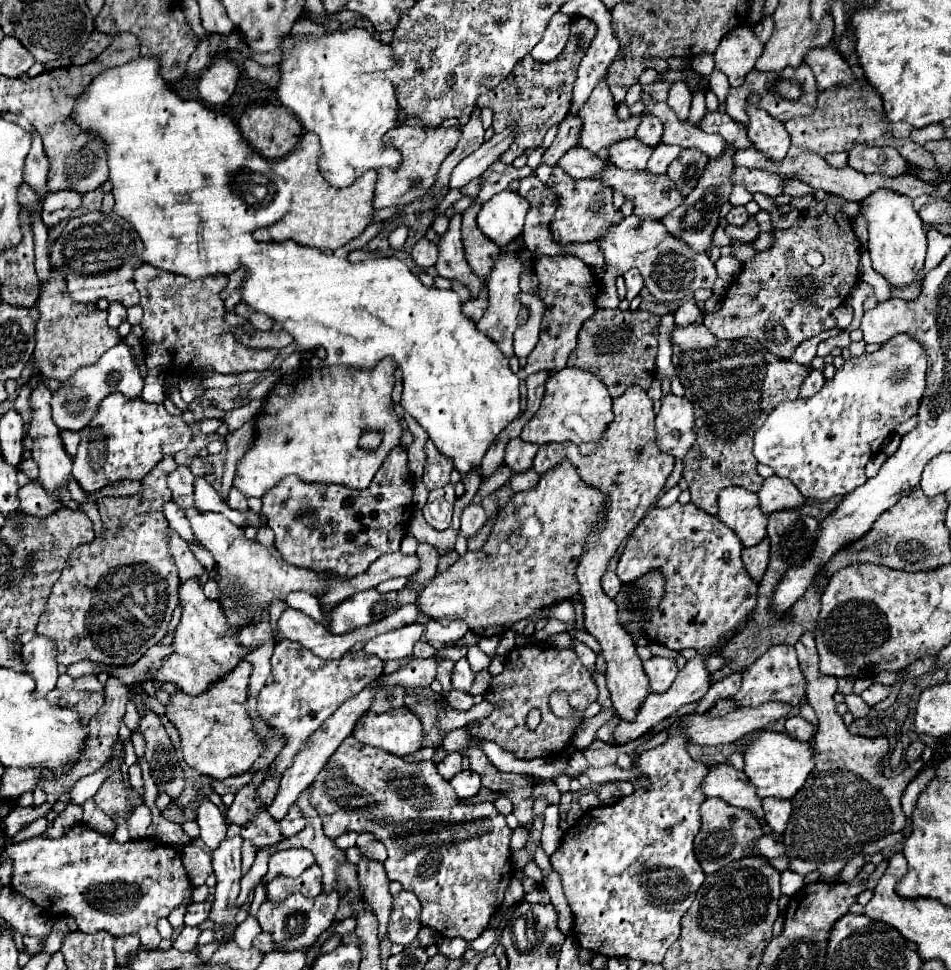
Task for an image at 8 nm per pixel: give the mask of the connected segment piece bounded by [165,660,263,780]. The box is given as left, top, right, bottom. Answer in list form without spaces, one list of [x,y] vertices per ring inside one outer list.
[[[241,660],[221,682],[211,684],[207,692],[199,696],[187,696],[175,688],[165,706],[167,718],[175,724],[181,734],[183,758],[199,774],[215,780],[225,780],[235,774],[249,772],[251,764],[261,756],[263,744],[253,734],[253,724],[247,716],[247,684],[251,676],[251,664]]]

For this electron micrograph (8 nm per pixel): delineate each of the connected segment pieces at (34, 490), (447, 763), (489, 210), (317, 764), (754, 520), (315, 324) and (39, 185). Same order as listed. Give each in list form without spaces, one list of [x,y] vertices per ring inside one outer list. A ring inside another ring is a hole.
[[[29,482],[25,486],[19,488],[19,504],[23,508],[25,514],[31,514],[31,516],[49,516],[53,514],[57,508],[61,508],[61,502],[53,496],[49,496],[41,484],[37,482]]]
[[[461,752],[447,754],[447,756],[437,764],[437,770],[439,770],[439,774],[441,774],[445,780],[451,780],[451,776],[455,776],[455,774],[461,770]]]
[[[507,188],[481,206],[477,226],[497,246],[505,246],[521,234],[527,210],[529,204],[517,192]]]
[[[367,686],[363,692],[359,692],[359,694],[353,696],[351,700],[343,702],[341,708],[335,710],[335,714],[331,714],[331,716],[323,722],[323,726],[319,728],[319,732],[315,732],[315,734],[311,736],[311,740],[309,740],[309,742],[297,752],[293,766],[291,766],[291,768],[283,774],[283,778],[281,778],[279,796],[277,796],[277,798],[273,800],[273,804],[267,808],[267,812],[269,812],[275,820],[281,820],[281,818],[287,814],[289,806],[295,804],[299,792],[305,790],[305,788],[315,780],[315,776],[323,770],[323,766],[327,764],[327,760],[331,758],[331,754],[337,750],[337,746],[339,746],[339,744],[341,744],[341,742],[353,732],[355,722],[357,722],[359,716],[369,708],[369,704],[371,704],[371,690],[369,690],[369,686]]]
[[[729,486],[719,492],[717,518],[739,534],[743,546],[759,544],[767,536],[767,514],[759,510],[755,492]]]
[[[251,240],[249,246],[241,252],[241,266],[245,268],[245,278],[239,286],[241,290],[241,300],[243,304],[247,304],[251,310],[267,314],[275,324],[279,324],[285,332],[289,332],[295,340],[295,344],[299,346],[299,350],[295,350],[293,354],[288,356],[280,367],[281,374],[289,374],[293,370],[299,368],[299,360],[301,360],[301,352],[305,350],[313,350],[323,346],[327,350],[327,362],[333,366],[349,366],[349,368],[363,368],[369,370],[377,364],[377,360],[381,358],[393,358],[403,374],[403,398],[401,398],[401,406],[403,410],[413,416],[429,434],[429,438],[433,440],[433,444],[437,446],[437,450],[445,456],[449,456],[455,462],[455,468],[465,474],[471,470],[471,466],[475,466],[479,470],[481,458],[487,452],[489,444],[495,440],[495,436],[519,414],[521,410],[521,394],[519,394],[519,378],[511,372],[507,358],[499,352],[499,348],[495,348],[495,344],[491,344],[491,340],[487,340],[487,336],[483,336],[483,332],[479,334],[479,330],[475,328],[473,320],[467,320],[467,316],[463,316],[461,310],[461,300],[453,290],[439,290],[439,288],[427,288],[421,284],[421,280],[409,270],[409,266],[405,262],[401,262],[395,256],[389,258],[377,258],[377,260],[365,260],[365,262],[349,262],[349,260],[341,260],[335,258],[333,254],[325,254],[317,248],[307,248],[307,246],[297,246],[293,240],[287,240],[283,244],[279,242],[255,242]]]
[[[33,132],[31,134],[33,138],[33,144],[31,144],[31,152],[27,154],[27,160],[25,160],[25,172],[23,172],[23,180],[35,190],[39,192],[41,196],[47,194],[47,158],[45,158],[45,152],[43,152],[43,146],[41,146],[41,140],[39,140],[39,134]]]

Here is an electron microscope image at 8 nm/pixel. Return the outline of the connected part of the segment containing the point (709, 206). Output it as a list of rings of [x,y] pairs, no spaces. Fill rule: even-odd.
[[[731,146],[727,148],[725,156],[719,158],[719,160],[709,160],[699,184],[691,190],[691,194],[683,200],[683,204],[679,204],[673,212],[669,212],[667,216],[661,218],[661,222],[665,224],[667,232],[671,232],[671,236],[683,240],[693,252],[705,252],[711,244],[711,236],[713,236],[713,230],[717,228],[719,224],[719,204],[727,202],[729,198],[729,192],[731,192],[731,184],[729,184],[729,172],[735,168],[733,162],[731,162]],[[683,224],[689,224],[689,226],[697,226],[697,230],[685,230]]]

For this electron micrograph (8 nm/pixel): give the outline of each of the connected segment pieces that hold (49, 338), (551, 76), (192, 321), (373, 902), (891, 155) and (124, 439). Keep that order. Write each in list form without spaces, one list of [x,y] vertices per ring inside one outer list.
[[[51,272],[49,280],[41,286],[41,296],[37,300],[37,308],[39,308],[39,322],[37,322],[37,330],[35,330],[35,340],[37,340],[37,346],[35,346],[35,360],[37,360],[37,366],[39,366],[39,374],[43,374],[45,378],[55,378],[59,382],[69,382],[71,376],[81,368],[81,366],[87,366],[87,364],[95,364],[109,348],[117,346],[121,342],[121,336],[117,330],[109,328],[107,324],[107,312],[99,310],[97,306],[93,304],[77,304],[69,298],[67,294],[67,284],[65,284],[65,278],[59,274],[59,272]]]
[[[573,18],[571,20],[571,34],[567,40],[565,50],[557,60],[551,64],[539,64],[531,56],[525,56],[517,62],[513,72],[493,90],[485,92],[477,100],[477,108],[491,108],[493,110],[493,130],[503,132],[503,128],[509,128],[511,124],[519,124],[519,136],[515,136],[515,144],[503,154],[503,162],[511,164],[517,156],[521,156],[525,150],[535,148],[541,144],[545,132],[551,126],[557,126],[567,114],[571,106],[571,90],[577,76],[577,66],[589,48],[593,36],[596,34],[596,25],[587,18]]]
[[[141,264],[135,270],[135,286],[145,312],[141,328],[147,368],[189,374],[207,364],[219,374],[243,374],[249,370],[267,370],[275,360],[277,350],[251,350],[241,346],[223,322],[225,306],[219,292],[227,286],[227,276],[219,274],[191,280],[187,276],[175,276],[173,272],[163,272],[151,264]]]
[[[361,856],[357,870],[359,870],[363,896],[379,918],[379,938],[383,938],[387,930],[391,908],[393,908],[393,896],[389,892],[391,880],[387,876],[387,870],[383,868],[383,862],[371,860],[367,856]]]
[[[853,148],[849,152],[849,166],[863,174],[901,176],[909,172],[909,162],[895,148]]]
[[[119,392],[99,404],[91,424],[79,434],[81,442],[73,462],[73,478],[89,494],[113,480],[143,480],[163,456],[185,450],[191,442],[191,428],[181,416],[171,416],[163,404],[149,404],[143,398],[127,400]]]

